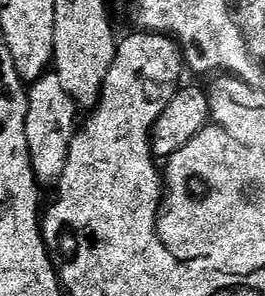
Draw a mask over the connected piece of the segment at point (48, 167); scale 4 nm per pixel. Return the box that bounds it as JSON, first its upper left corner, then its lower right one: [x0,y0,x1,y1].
[24,73,80,185]

